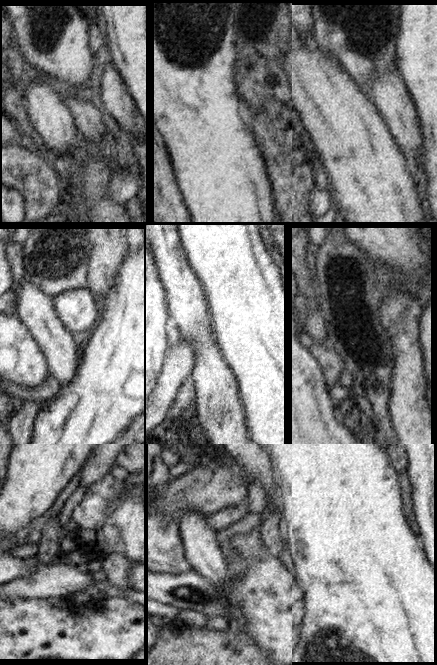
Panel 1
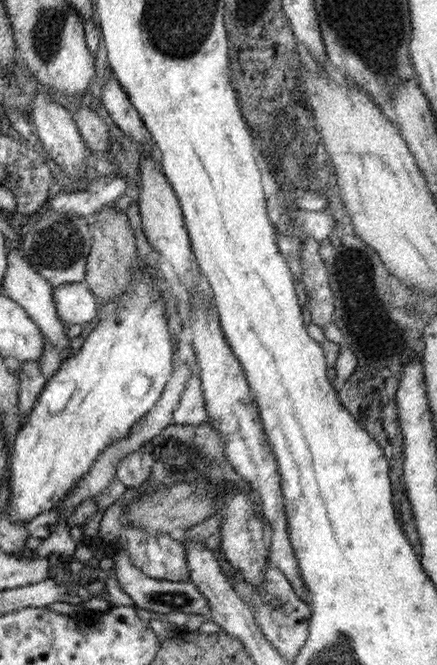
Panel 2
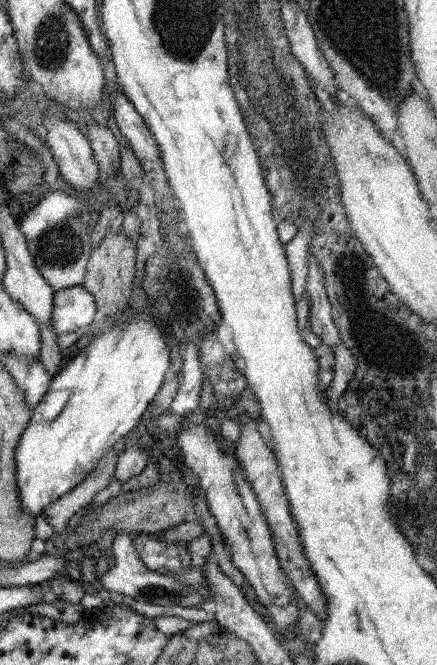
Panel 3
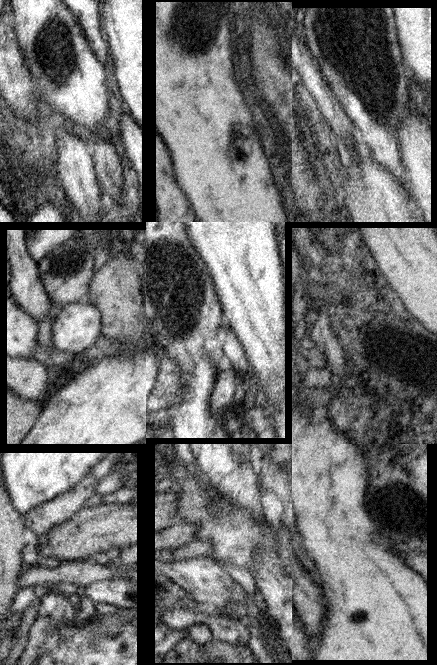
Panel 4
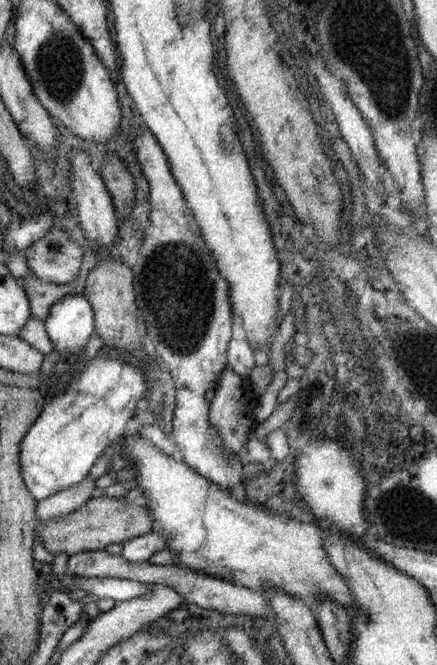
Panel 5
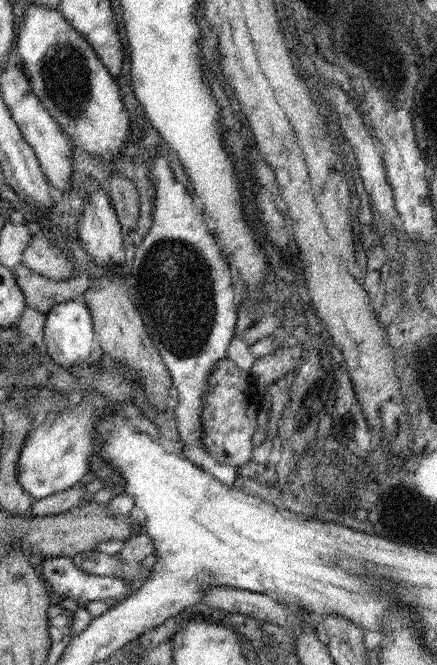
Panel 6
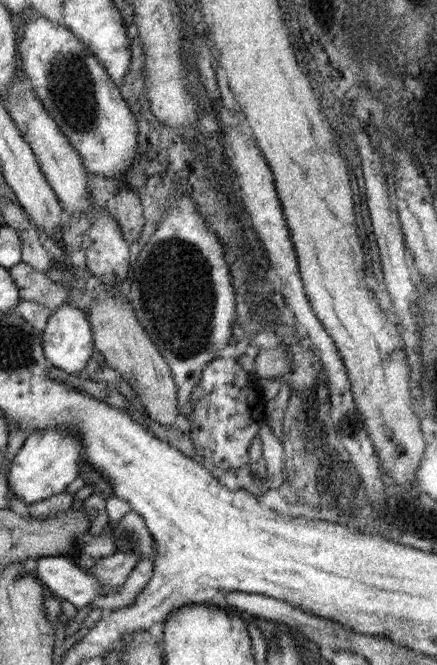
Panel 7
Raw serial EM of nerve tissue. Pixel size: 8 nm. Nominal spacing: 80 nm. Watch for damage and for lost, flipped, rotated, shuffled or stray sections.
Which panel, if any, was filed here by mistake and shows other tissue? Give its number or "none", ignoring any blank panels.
none

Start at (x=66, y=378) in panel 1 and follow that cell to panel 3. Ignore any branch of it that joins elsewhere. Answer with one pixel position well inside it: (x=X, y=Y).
(x=23, y=281)

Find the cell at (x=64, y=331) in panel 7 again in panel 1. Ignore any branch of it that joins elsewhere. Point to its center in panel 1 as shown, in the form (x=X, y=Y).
(x=77, y=308)

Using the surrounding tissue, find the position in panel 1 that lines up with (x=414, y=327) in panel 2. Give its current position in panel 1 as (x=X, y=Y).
(x=407, y=338)

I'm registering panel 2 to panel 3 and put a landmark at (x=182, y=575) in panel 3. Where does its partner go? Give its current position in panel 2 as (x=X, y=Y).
(x=179, y=581)

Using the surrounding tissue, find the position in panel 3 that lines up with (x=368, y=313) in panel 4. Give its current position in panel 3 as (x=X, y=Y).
(x=365, y=308)

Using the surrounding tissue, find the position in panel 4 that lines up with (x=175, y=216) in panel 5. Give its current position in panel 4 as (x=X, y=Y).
(x=183, y=214)

